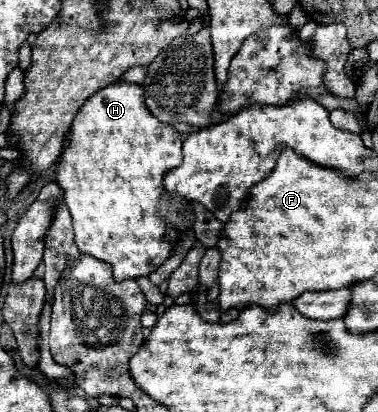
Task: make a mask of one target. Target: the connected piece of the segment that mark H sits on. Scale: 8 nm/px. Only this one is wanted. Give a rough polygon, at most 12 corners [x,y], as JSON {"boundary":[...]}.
{"boundary":[[139,84],[91,96],[57,184],[79,252],[155,272],[193,206],[165,172],[179,132]]}

